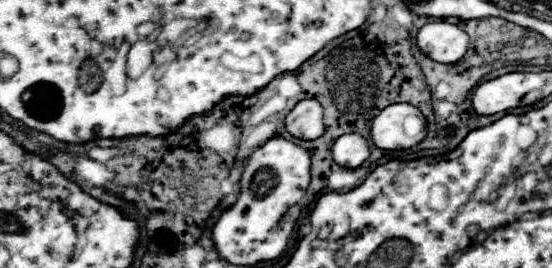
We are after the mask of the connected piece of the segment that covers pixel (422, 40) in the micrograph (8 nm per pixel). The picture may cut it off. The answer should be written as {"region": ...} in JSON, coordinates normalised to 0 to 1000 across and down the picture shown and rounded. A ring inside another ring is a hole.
{"region":[[[775,82],[754,142],[757,179],[790,231],[826,239],[848,187],[848,127],[815,82]]]}

